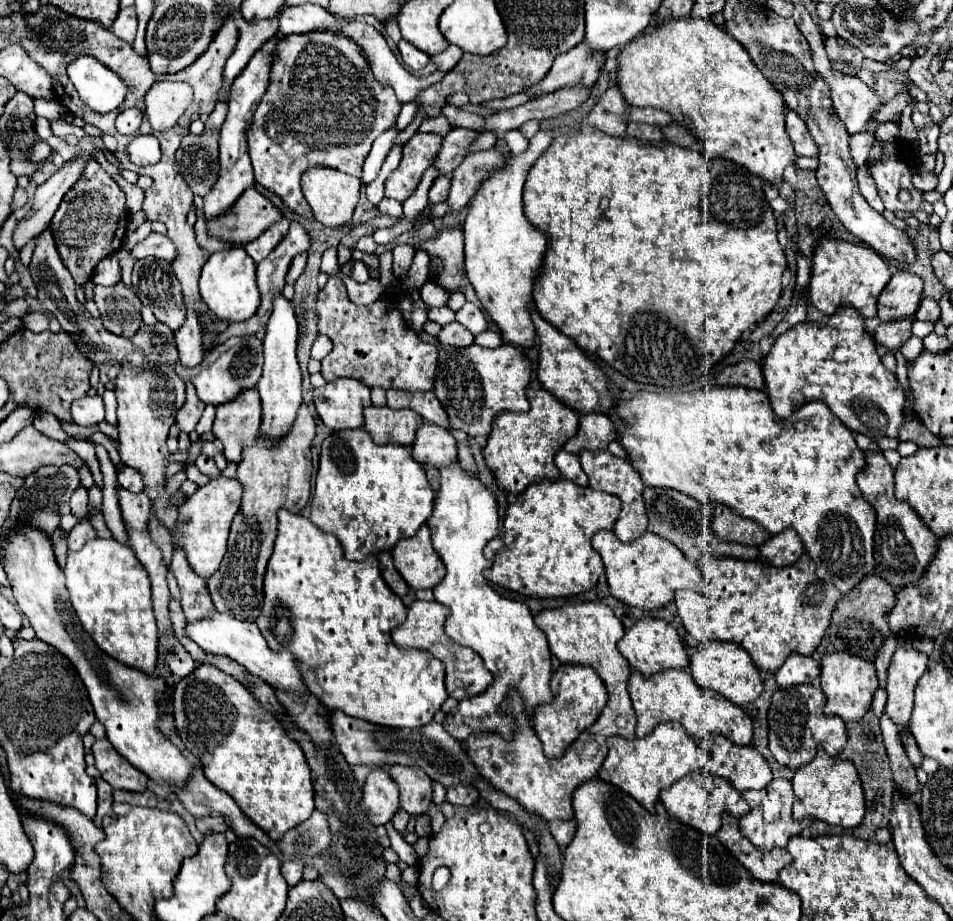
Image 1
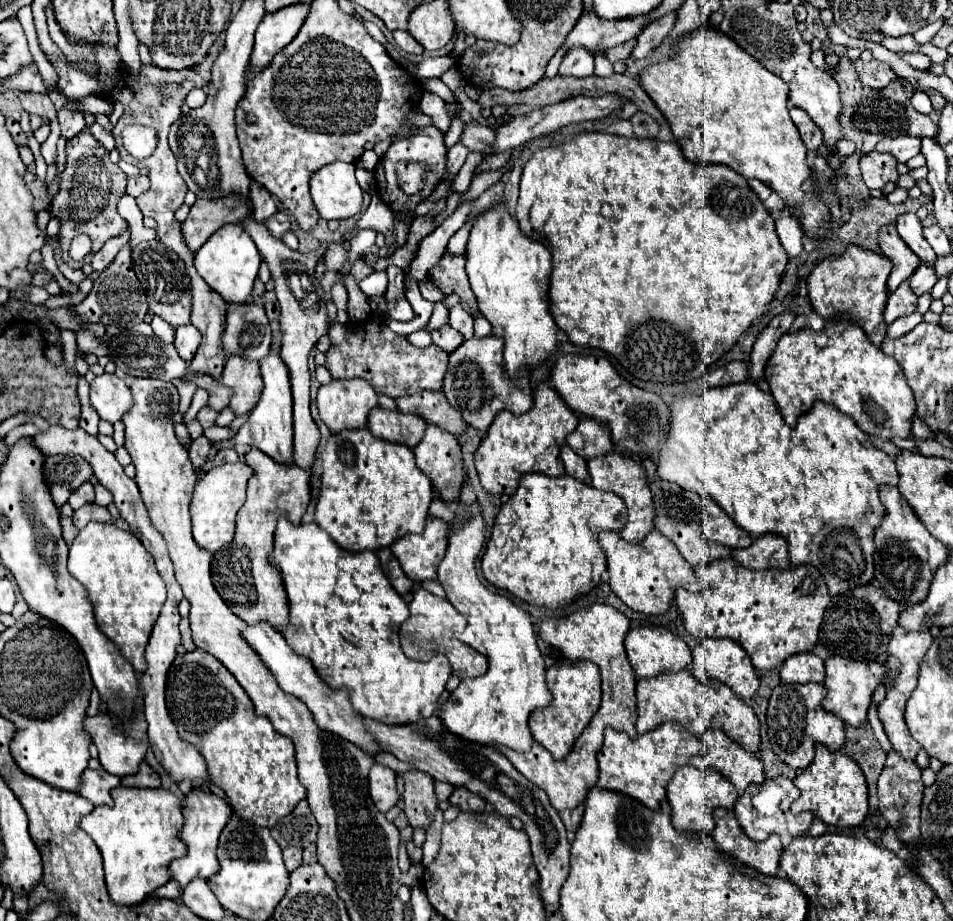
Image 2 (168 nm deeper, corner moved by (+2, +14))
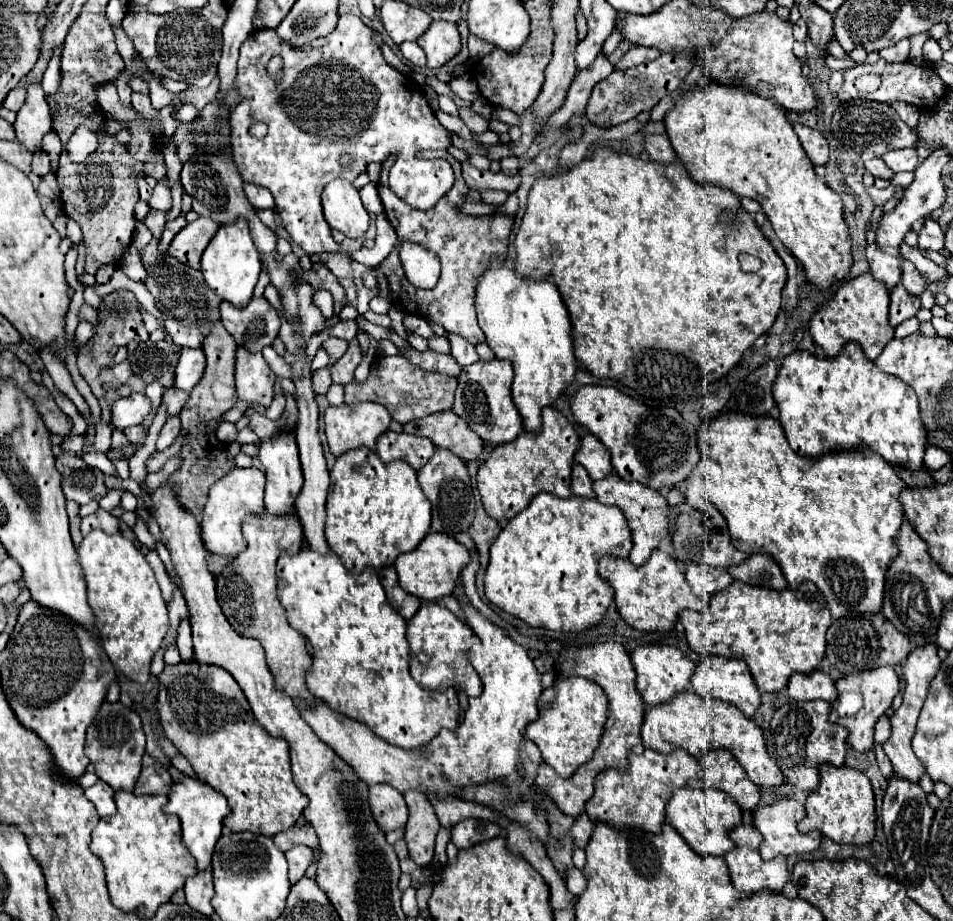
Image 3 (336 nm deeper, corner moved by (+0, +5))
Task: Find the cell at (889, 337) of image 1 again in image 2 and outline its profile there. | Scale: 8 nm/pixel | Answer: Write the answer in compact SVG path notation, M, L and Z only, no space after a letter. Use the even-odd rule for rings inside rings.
M903 282L895 292L889 294L889 300L885 306L885 322L891 324L893 320L915 312L915 308L917 308L917 296L913 294L909 282Z

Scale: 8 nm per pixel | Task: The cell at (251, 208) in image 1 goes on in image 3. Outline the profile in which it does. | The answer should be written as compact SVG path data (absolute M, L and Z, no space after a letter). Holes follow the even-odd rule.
M199 217L193 223L187 223L171 241L167 253L175 259L179 259L181 263L189 265L189 267L197 267L199 269L199 261L201 255L205 251L205 247L209 245L209 241L215 237L215 233L219 231L221 223L215 223L209 217Z

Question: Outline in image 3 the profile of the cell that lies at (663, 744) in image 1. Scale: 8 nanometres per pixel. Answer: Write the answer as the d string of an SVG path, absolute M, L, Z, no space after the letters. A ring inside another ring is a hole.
M645 749L641 755L631 753L627 757L627 769L603 769L595 777L595 795L587 801L587 815L591 821L605 821L613 827L641 827L651 833L659 833L665 821L665 805L673 791L683 787L691 777L701 778L701 763L685 749L673 749L671 753L659 753Z

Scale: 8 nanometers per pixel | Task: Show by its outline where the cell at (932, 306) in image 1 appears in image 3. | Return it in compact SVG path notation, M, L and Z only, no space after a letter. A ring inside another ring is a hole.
M903 261L903 275L901 275L901 285L913 293L913 295L921 295L927 289L927 279L921 277L919 271L915 271L915 265L911 265L909 261Z

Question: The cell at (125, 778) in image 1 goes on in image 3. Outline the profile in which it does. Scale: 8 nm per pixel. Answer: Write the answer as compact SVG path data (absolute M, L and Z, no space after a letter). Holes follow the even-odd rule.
M103 703L95 723L87 729L87 743L85 753L95 765L99 779L107 781L115 791L133 791L139 771L141 759L145 755L145 733L141 725L141 717L117 703Z

